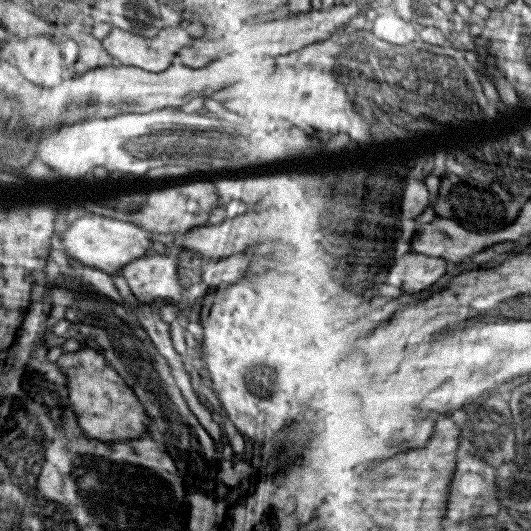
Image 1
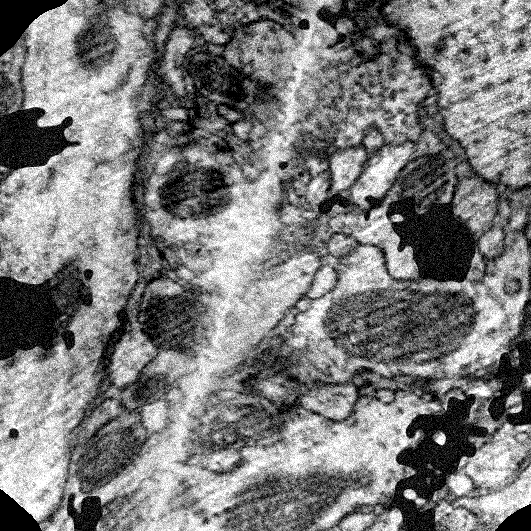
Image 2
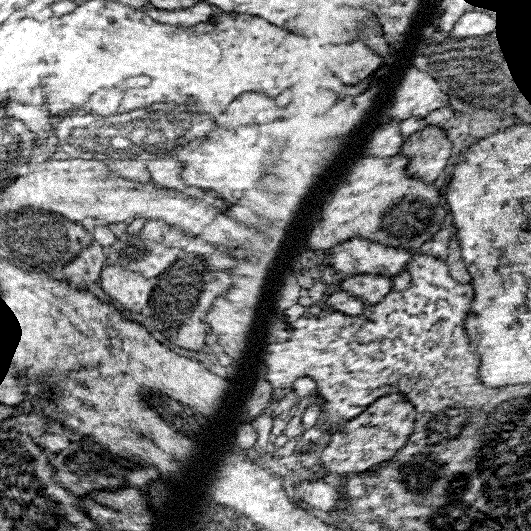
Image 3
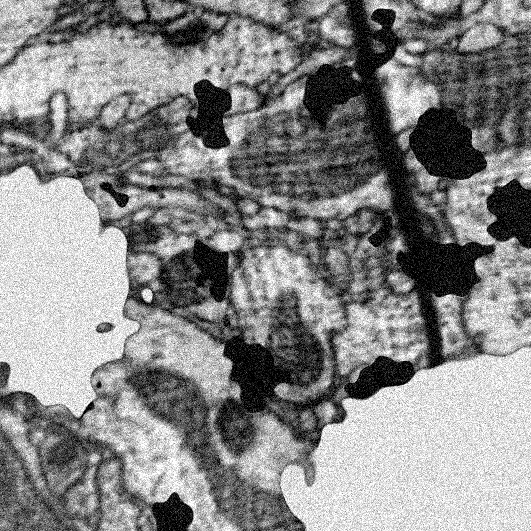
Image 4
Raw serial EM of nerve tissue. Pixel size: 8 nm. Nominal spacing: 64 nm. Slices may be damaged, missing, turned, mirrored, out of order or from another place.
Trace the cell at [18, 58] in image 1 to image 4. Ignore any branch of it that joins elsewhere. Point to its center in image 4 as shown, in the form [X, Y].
[483, 37]

